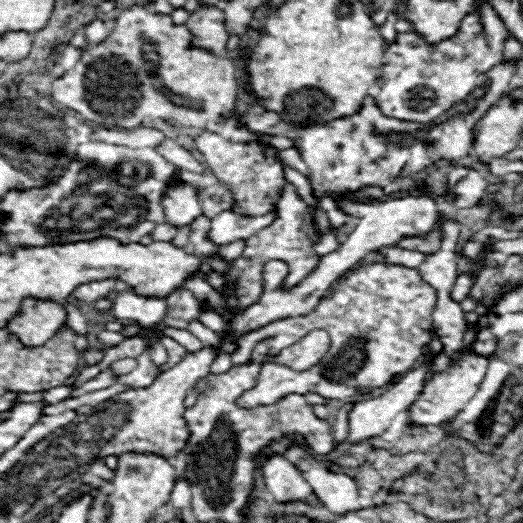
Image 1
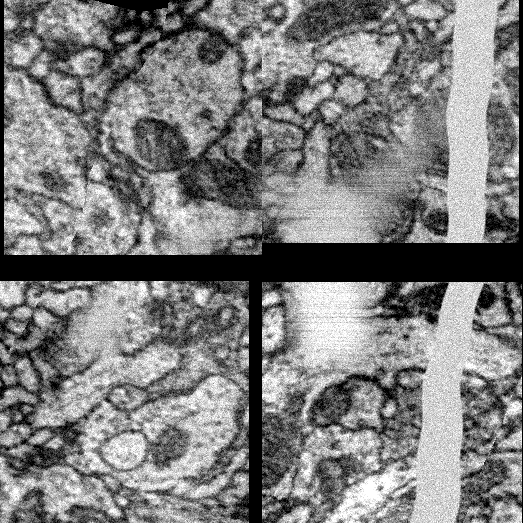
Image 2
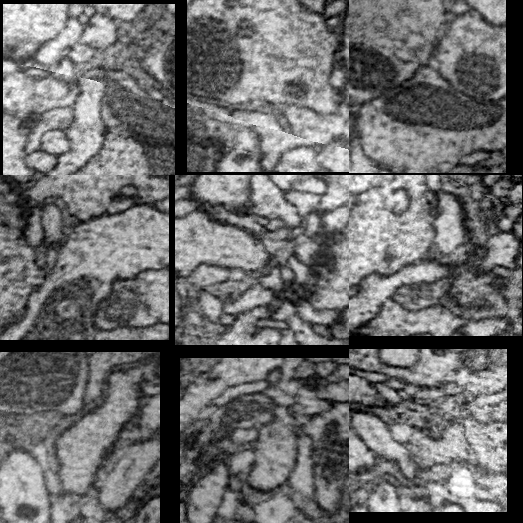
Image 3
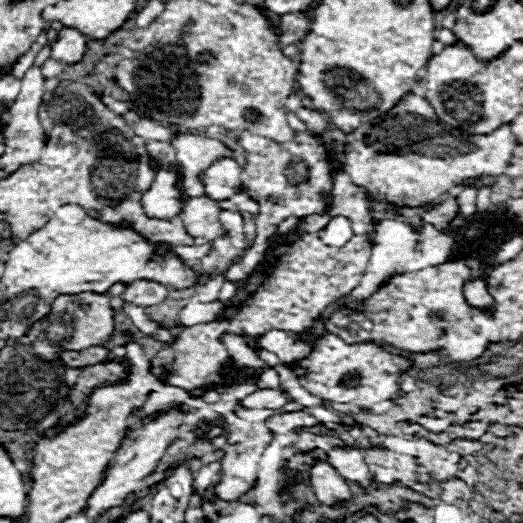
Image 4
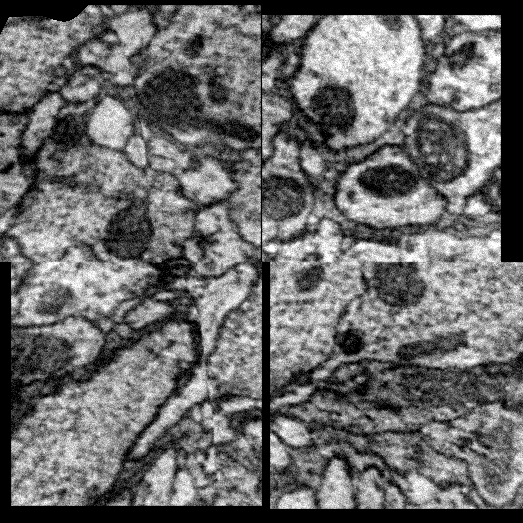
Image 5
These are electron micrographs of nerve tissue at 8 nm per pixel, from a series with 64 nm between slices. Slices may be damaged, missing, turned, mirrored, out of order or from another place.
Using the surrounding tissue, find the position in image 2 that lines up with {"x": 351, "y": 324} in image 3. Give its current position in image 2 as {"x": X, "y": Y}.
{"x": 65, "y": 417}

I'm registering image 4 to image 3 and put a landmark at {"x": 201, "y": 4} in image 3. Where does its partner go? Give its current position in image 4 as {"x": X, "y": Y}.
{"x": 160, "y": 31}

